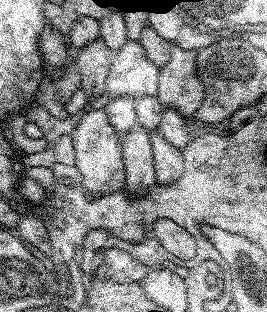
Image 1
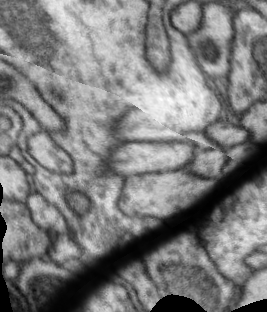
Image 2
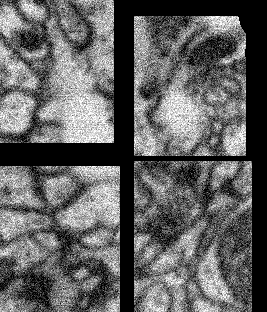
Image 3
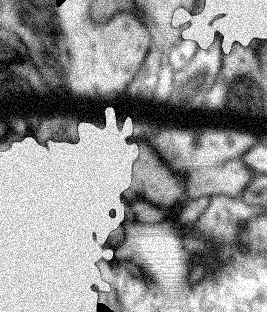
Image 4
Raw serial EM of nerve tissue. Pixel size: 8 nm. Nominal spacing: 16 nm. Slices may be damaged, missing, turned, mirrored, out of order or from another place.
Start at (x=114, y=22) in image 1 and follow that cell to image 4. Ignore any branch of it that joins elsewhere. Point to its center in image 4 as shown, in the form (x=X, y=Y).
(x=264, y=160)

